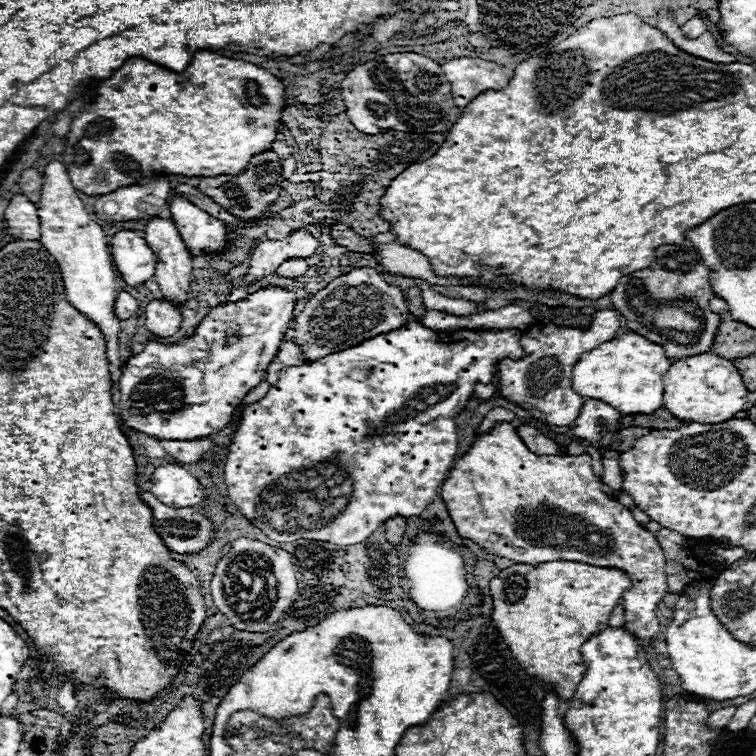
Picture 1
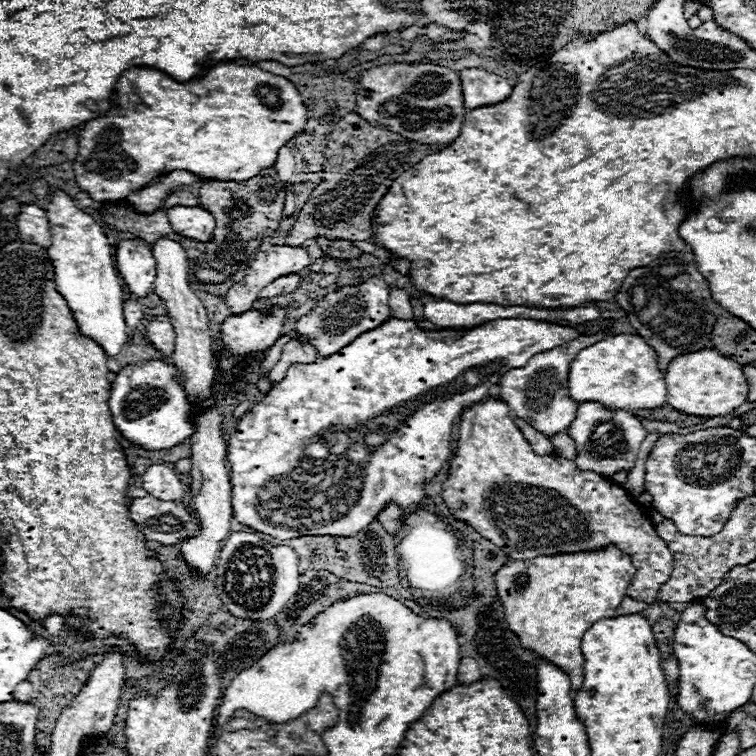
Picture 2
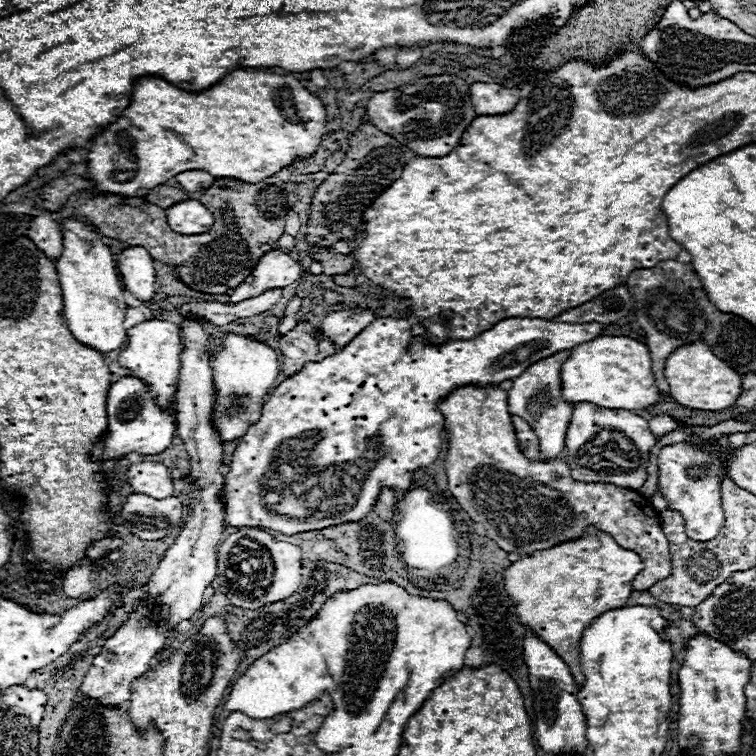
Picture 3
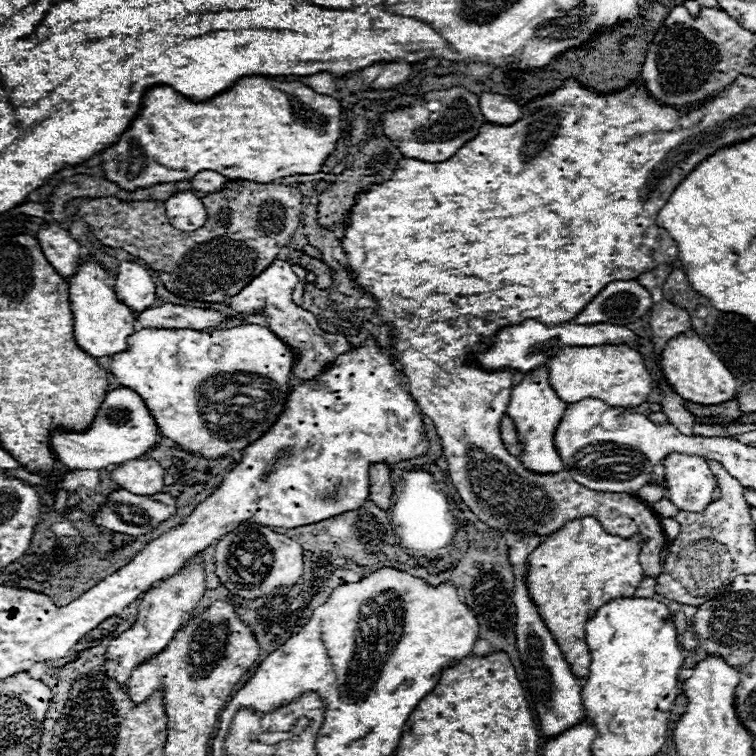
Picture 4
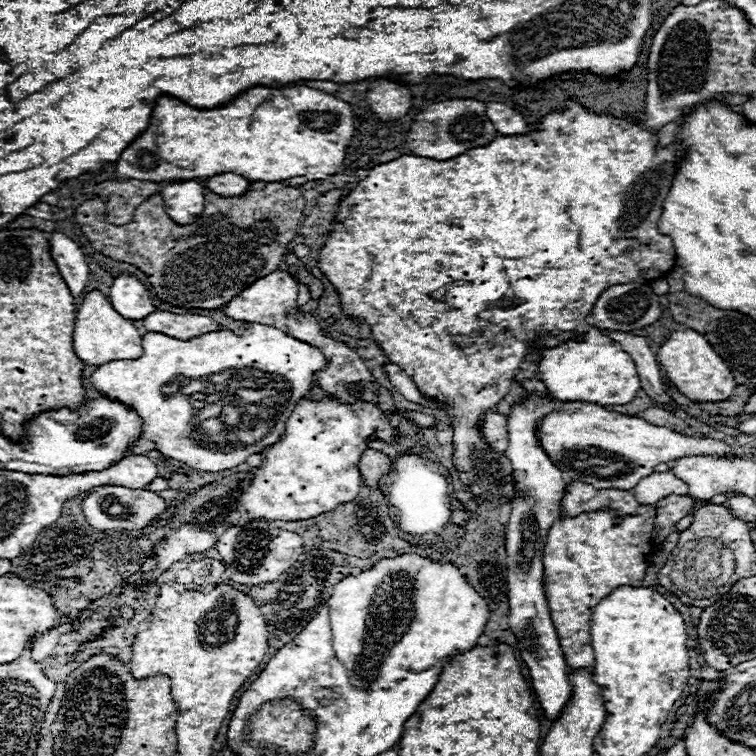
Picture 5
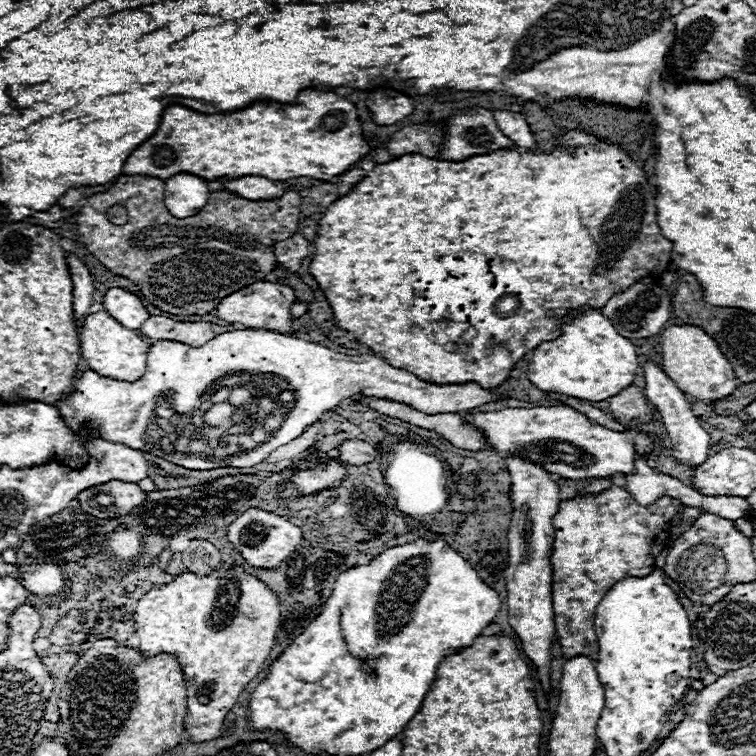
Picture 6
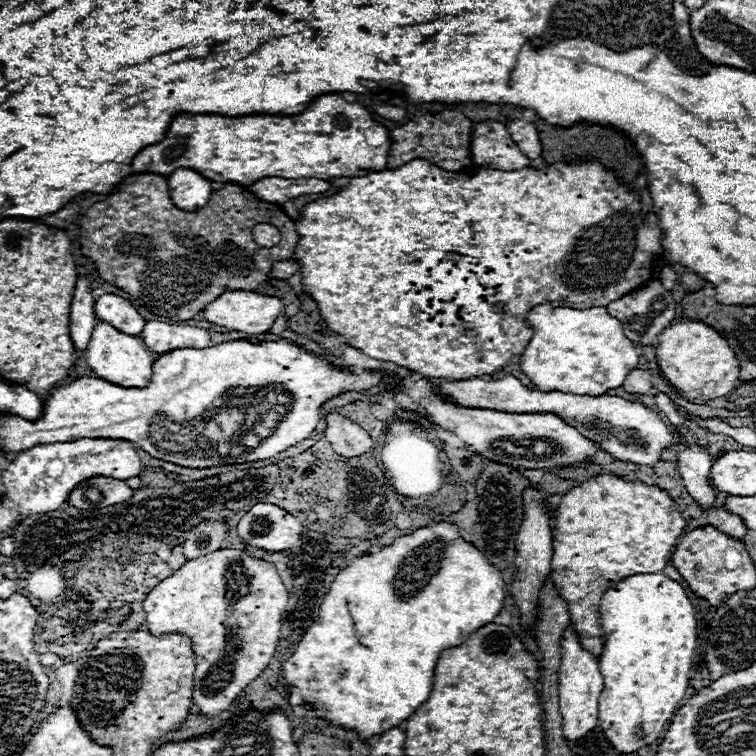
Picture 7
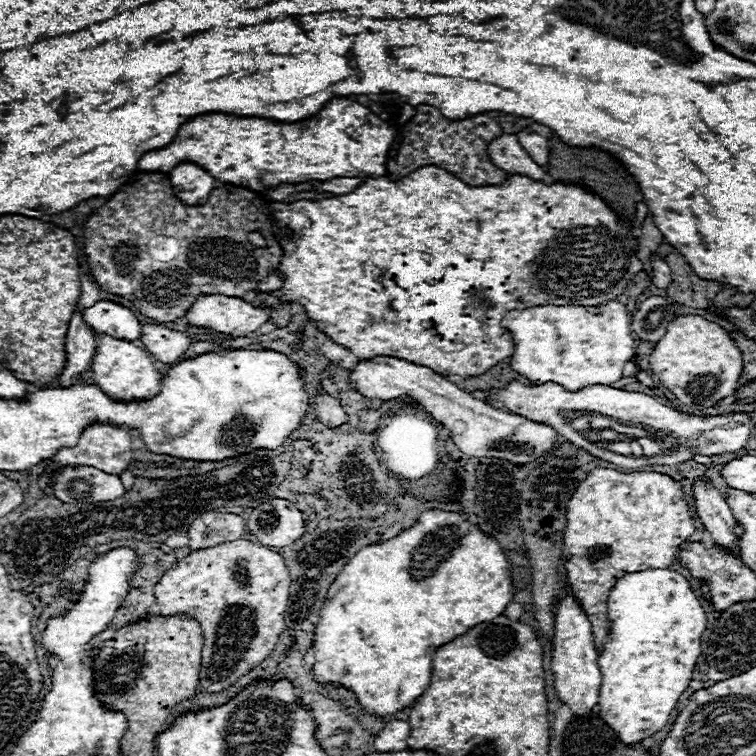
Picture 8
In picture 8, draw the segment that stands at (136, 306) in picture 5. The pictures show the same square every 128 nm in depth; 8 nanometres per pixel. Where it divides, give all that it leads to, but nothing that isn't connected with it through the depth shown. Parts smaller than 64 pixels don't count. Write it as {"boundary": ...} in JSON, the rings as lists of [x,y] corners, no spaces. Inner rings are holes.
{"boundary":[[[98,300],[94,306],[86,308],[84,320],[98,334],[108,334],[114,338],[124,338],[124,340],[140,338],[142,324],[134,316],[134,312],[110,300]]]}

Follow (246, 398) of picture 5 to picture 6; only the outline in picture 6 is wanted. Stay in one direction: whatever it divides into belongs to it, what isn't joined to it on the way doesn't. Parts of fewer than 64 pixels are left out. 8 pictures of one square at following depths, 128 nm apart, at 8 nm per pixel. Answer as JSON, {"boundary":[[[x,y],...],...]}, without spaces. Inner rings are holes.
{"boundary":[[[244,328],[218,334],[200,348],[172,340],[158,340],[150,346],[146,370],[136,382],[114,380],[86,370],[74,386],[74,392],[54,406],[60,410],[72,430],[76,430],[82,422],[90,422],[90,426],[100,432],[100,438],[108,442],[120,442],[130,448],[150,452],[188,470],[214,470],[226,466],[248,468],[260,464],[272,450],[298,438],[312,422],[318,420],[322,412],[332,410],[356,392],[392,398],[426,414],[466,412],[486,402],[494,402],[496,398],[496,392],[488,392],[474,382],[438,386],[424,382],[406,370],[390,366],[384,358],[368,354],[346,356],[290,334]],[[236,392],[246,392],[246,396],[238,398]],[[214,404],[220,404],[220,424],[198,424],[202,418],[200,412],[208,412]]]}

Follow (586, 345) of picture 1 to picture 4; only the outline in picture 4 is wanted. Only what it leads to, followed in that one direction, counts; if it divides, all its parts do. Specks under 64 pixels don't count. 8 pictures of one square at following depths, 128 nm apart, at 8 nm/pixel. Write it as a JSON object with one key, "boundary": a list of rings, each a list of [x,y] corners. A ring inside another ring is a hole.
{"boundary":[[[540,366],[528,374],[524,374],[524,380],[514,386],[510,404],[506,408],[506,416],[510,416],[516,422],[518,438],[524,448],[524,456],[518,460],[532,472],[558,472],[562,470],[562,458],[554,446],[554,434],[556,428],[566,412],[568,404],[562,402],[554,388],[548,382],[548,368]]]}

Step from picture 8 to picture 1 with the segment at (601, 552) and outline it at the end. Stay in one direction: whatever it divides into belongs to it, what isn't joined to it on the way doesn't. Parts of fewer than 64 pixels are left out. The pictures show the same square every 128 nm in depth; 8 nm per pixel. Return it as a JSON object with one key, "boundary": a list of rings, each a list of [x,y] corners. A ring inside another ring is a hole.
{"boundary":[[[544,562],[540,566],[528,564],[514,564],[502,570],[490,582],[490,596],[492,596],[492,624],[508,644],[512,656],[518,660],[524,672],[528,672],[536,682],[548,686],[560,700],[570,700],[576,692],[576,686],[582,680],[586,670],[580,654],[580,646],[596,632],[608,626],[608,618],[614,606],[620,604],[622,594],[630,588],[630,580],[622,570],[616,568],[598,568],[582,562]]]}

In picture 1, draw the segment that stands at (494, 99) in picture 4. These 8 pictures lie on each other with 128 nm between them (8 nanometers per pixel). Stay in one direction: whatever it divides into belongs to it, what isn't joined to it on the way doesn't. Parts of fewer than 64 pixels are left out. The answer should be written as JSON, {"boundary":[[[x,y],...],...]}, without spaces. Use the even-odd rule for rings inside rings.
{"boundary":[[[450,58],[440,62],[450,86],[456,106],[464,108],[472,98],[482,94],[488,88],[504,88],[510,78],[502,72],[496,62],[482,58]]]}

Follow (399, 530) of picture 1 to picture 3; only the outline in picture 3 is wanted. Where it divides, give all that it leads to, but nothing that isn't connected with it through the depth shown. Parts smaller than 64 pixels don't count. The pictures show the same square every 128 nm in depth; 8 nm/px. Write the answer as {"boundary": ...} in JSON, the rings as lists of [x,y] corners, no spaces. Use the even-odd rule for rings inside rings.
{"boundary":[[[382,490],[376,504],[374,504],[374,512],[380,514],[380,518],[390,522],[394,518],[394,514],[396,514],[396,506],[394,506],[396,502],[398,502],[398,498],[396,498],[394,490]]]}

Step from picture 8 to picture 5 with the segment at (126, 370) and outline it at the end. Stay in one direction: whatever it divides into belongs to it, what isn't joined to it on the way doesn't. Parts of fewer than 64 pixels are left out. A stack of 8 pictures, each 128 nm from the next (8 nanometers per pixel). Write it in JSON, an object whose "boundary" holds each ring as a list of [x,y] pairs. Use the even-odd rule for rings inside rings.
{"boundary":[[[90,290],[78,304],[78,318],[74,328],[74,352],[86,364],[106,364],[110,360],[134,360],[142,356],[142,332],[132,320],[116,314],[110,300],[100,290]]]}

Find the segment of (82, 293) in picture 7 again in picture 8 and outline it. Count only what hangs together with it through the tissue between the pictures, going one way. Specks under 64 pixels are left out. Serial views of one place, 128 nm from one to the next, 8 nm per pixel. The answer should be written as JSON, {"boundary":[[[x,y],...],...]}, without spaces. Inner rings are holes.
{"boundary":[[[78,306],[72,314],[68,334],[66,334],[66,366],[60,374],[60,384],[70,386],[74,374],[82,374],[86,366],[92,362],[92,356],[96,352],[96,336],[92,328],[82,318],[82,308]]]}

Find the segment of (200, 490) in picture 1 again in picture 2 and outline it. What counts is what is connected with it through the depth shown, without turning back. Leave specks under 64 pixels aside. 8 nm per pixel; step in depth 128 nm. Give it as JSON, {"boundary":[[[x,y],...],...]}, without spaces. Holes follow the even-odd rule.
{"boundary":[[[154,464],[144,472],[142,488],[148,494],[152,494],[164,502],[182,500],[186,494],[186,486],[178,478],[178,474],[172,468],[166,468],[162,464]]]}

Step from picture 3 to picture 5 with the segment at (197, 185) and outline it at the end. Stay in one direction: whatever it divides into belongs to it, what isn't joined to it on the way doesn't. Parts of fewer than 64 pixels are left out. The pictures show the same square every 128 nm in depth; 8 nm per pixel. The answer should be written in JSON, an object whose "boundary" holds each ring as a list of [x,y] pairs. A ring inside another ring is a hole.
{"boundary":[[[226,172],[226,174],[216,174],[212,178],[206,178],[202,180],[202,184],[216,194],[244,194],[250,182],[242,176]]]}

